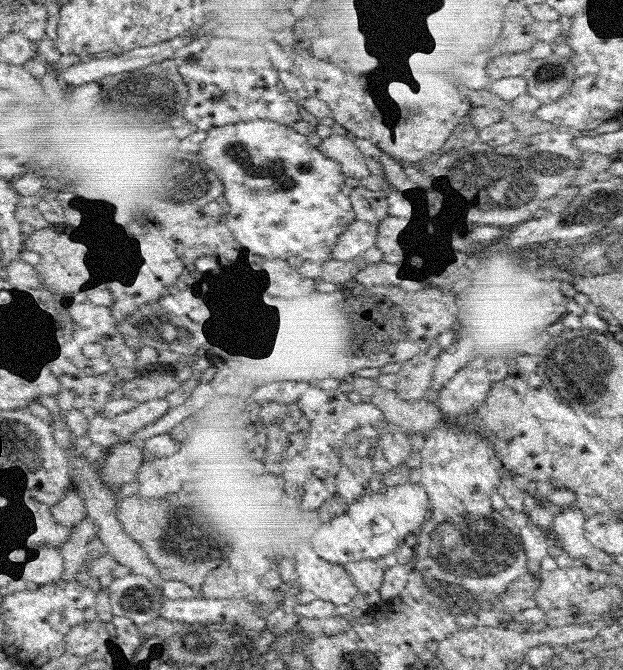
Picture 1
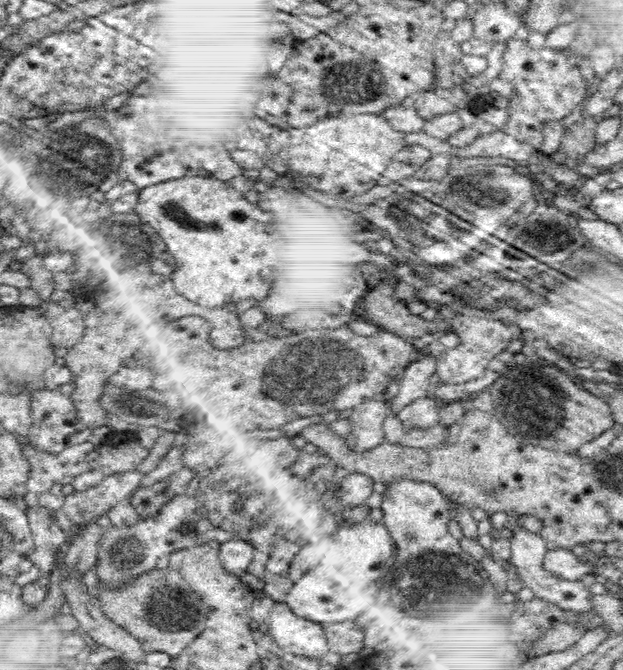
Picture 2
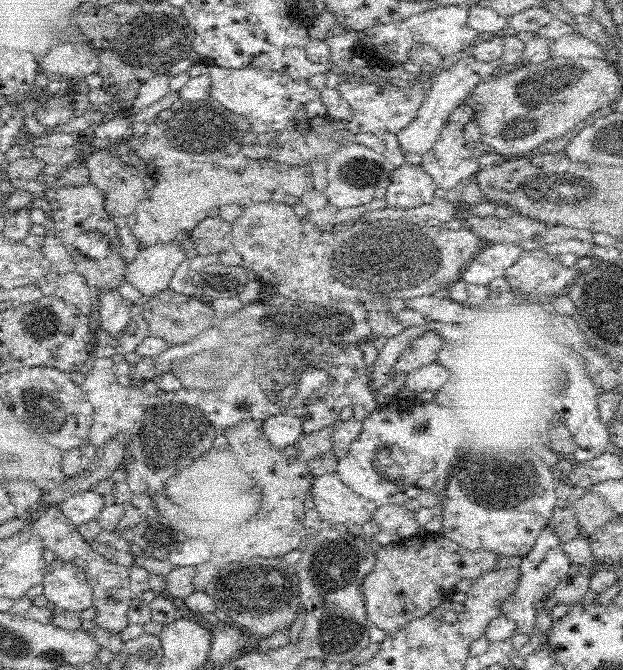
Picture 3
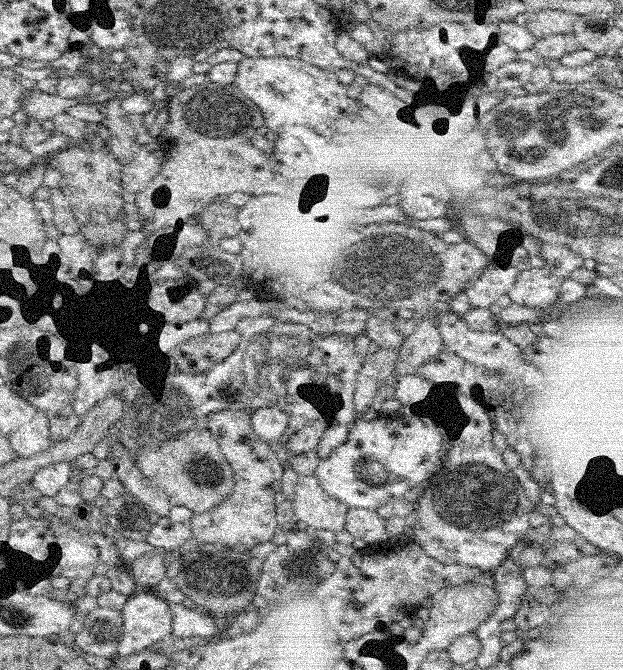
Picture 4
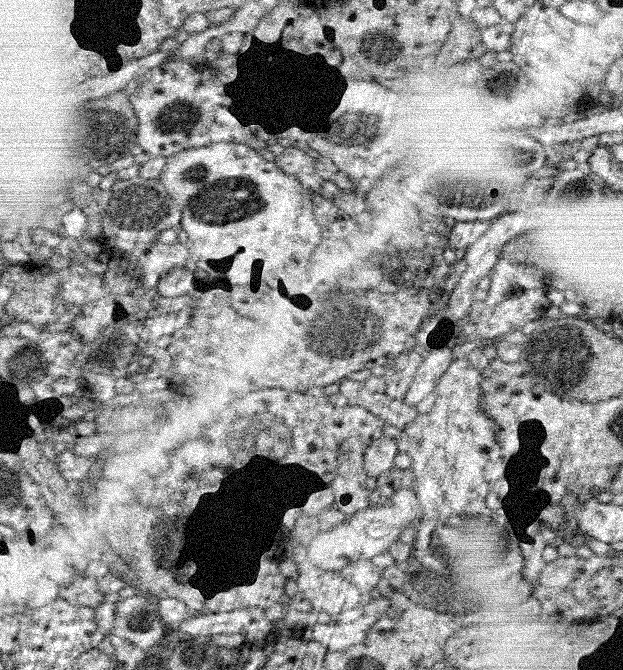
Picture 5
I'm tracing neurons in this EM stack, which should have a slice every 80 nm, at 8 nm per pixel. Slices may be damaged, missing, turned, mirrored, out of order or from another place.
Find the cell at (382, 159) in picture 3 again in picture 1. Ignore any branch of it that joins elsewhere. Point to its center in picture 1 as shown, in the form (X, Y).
(360, 236)

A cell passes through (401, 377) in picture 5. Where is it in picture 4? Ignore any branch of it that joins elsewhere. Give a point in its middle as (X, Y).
(421, 349)

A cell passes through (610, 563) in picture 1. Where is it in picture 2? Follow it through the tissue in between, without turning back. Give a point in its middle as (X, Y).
(527, 548)

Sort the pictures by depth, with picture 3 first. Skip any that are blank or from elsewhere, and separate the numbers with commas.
3, 4, 2, 1, 5

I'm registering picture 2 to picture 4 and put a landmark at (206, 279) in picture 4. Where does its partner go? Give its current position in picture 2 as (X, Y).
(146, 422)

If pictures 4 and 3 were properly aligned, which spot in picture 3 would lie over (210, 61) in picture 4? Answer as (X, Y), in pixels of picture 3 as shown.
(185, 78)

